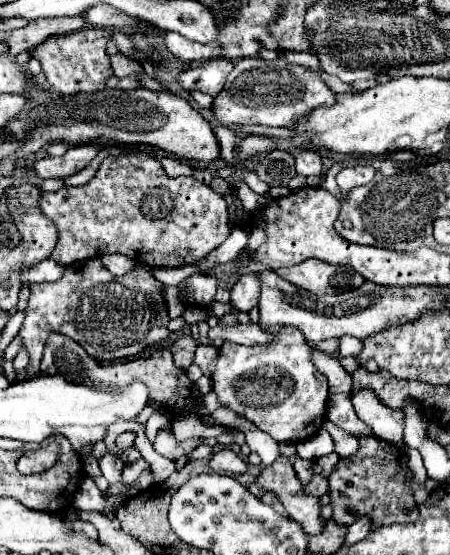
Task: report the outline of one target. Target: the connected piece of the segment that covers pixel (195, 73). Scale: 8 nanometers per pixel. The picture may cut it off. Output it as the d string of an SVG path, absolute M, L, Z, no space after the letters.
M225 58L209 60L197 68L189 68L177 76L177 82L185 90L199 90L209 96L217 96L223 90L227 74L233 70L233 62Z

